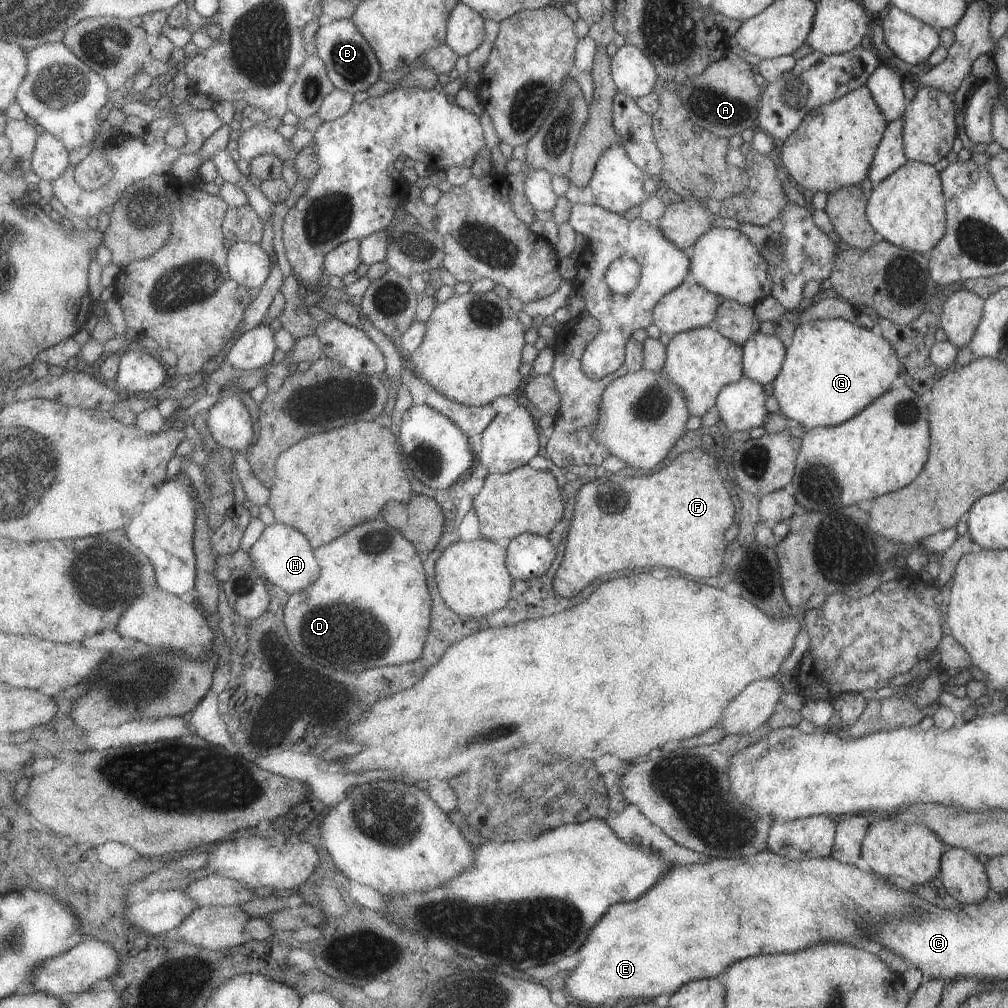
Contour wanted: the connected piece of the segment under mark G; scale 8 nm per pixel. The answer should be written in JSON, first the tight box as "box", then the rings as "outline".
{"box":[770,318,900,430],"outline":[[[842,318],[803,321],[789,327],[791,345],[784,352],[781,370],[770,382],[772,395],[785,418],[797,421],[805,430],[815,427],[837,426],[861,412],[878,396],[891,389],[891,382],[899,376],[900,362],[893,347],[881,335],[852,324]]]}

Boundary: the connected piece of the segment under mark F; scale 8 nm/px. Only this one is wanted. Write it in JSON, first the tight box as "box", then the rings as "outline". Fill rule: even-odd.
{"box":[555,448,733,599],"outline":[[[696,448],[692,451],[685,451],[677,455],[668,466],[660,469],[653,474],[641,476],[626,476],[620,475],[619,472],[610,473],[608,477],[592,478],[583,488],[579,491],[576,502],[576,513],[574,514],[572,524],[569,526],[568,543],[566,546],[566,555],[557,571],[555,577],[555,588],[561,596],[568,599],[573,596],[580,595],[591,580],[605,576],[610,572],[619,572],[619,570],[633,570],[633,568],[655,568],[655,566],[665,566],[665,568],[673,568],[677,572],[683,572],[687,576],[693,578],[707,578],[711,576],[721,575],[721,562],[723,562],[726,541],[723,538],[723,532],[733,524],[733,502],[729,497],[729,493],[723,486],[723,472],[718,469],[718,460],[713,453]]]}

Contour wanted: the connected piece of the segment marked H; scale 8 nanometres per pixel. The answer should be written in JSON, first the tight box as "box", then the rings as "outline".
{"box":[249,522,322,595],"outline":[[[275,522],[264,529],[249,551],[252,562],[266,574],[268,582],[271,585],[284,588],[292,595],[309,588],[322,575],[322,568],[314,550],[314,546],[304,532],[288,524]]]}

